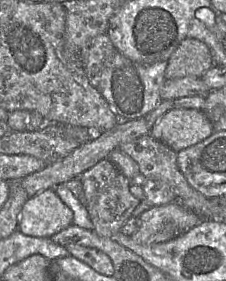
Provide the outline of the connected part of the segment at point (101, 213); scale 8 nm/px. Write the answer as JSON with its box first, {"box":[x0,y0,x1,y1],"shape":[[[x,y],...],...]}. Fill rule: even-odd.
{"box":[80,158,142,238],"shape":[[[108,158],[98,161],[84,171],[80,180],[83,184],[85,207],[94,225],[93,231],[99,236],[111,238],[120,231],[142,200],[130,192],[131,181]]]}

